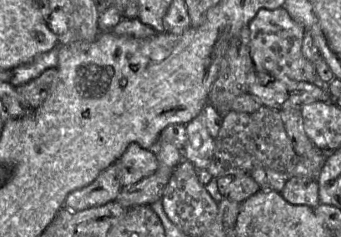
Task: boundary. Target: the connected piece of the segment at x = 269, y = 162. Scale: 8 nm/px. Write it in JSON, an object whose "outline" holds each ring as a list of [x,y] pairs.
{"outline":[[[262,105],[256,112],[241,113],[230,110],[225,116],[207,171],[215,178],[249,174],[258,168],[269,168],[280,173],[290,173],[297,161],[291,141],[287,136],[280,111]]]}

